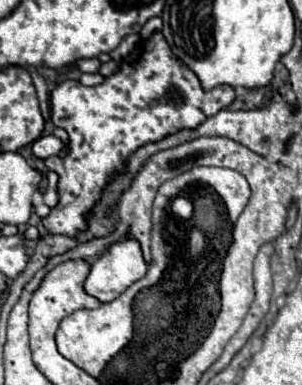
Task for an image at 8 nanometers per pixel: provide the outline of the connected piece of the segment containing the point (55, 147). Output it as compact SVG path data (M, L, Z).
M42 135L40 139L36 139L32 143L32 153L38 157L38 159L46 159L46 157L52 157L52 155L58 155L58 151L62 149L62 141L54 135Z

